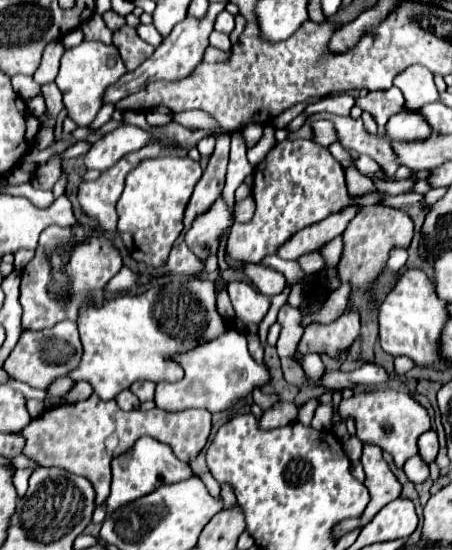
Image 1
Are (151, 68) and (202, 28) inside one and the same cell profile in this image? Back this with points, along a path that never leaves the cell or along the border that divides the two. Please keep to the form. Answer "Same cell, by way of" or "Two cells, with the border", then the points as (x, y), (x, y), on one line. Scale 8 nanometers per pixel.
Same cell, by way of (177, 51), (194, 33), (203, 29)

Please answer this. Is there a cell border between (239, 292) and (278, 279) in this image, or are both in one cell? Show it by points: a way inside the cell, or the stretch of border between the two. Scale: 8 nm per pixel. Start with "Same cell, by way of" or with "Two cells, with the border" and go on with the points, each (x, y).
Two cells, with the border (247, 280), (260, 293), (270, 298)

